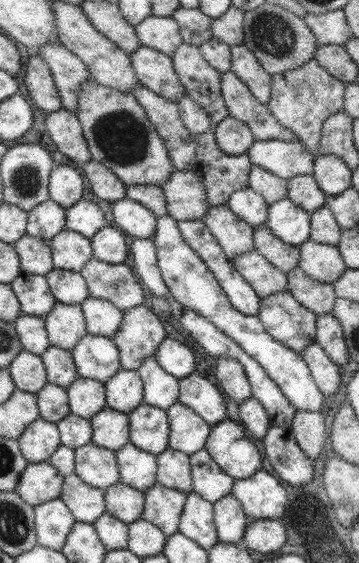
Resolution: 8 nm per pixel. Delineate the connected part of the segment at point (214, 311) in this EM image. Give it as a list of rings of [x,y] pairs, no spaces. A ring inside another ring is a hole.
[[[172,216],[158,217],[157,233],[154,237],[158,248],[157,255],[162,276],[165,278],[165,283],[170,287],[173,298],[182,303],[184,307],[197,311],[198,314],[204,315],[206,319],[210,319],[210,322],[213,322],[222,332],[230,335],[238,342],[252,358],[261,363],[270,378],[278,383],[282,392],[290,399],[297,410],[309,410],[310,412],[322,410],[325,406],[324,400],[328,396],[319,389],[303,353],[299,353],[275,339],[265,329],[258,315],[242,314],[241,311],[234,308],[226,291],[221,287],[208,265],[202,260],[201,255],[186,242],[178,224],[179,221]]]

